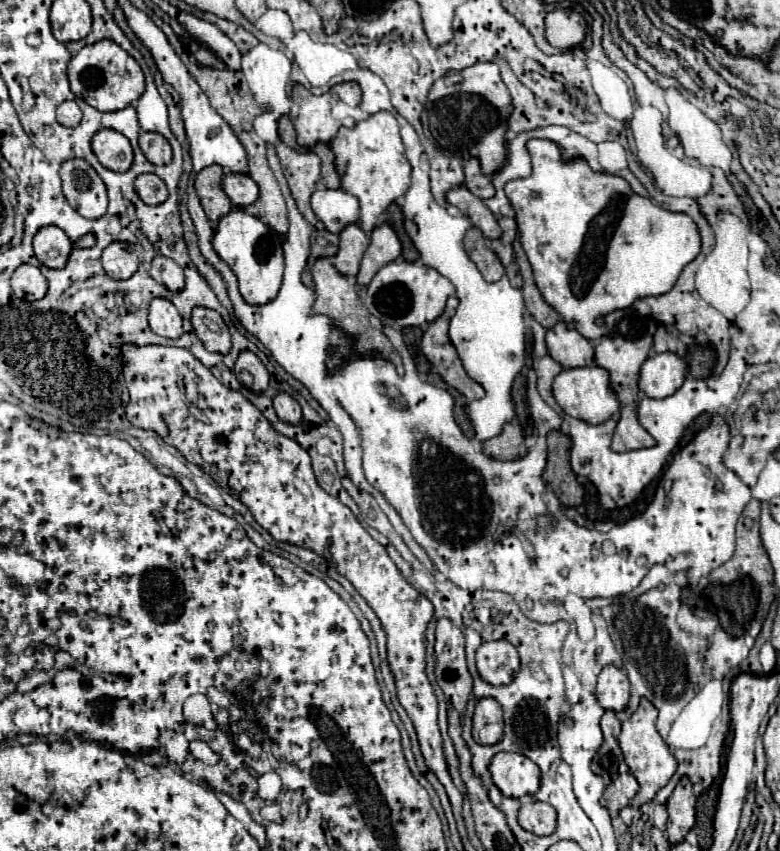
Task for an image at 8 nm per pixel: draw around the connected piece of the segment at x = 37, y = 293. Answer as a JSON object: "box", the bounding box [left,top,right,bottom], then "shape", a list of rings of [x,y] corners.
{"box":[12,263,48,301],"shape":[[[24,263],[12,275],[12,289],[14,289],[14,295],[18,299],[36,301],[36,299],[42,299],[46,295],[48,281],[40,273],[38,267]]]}

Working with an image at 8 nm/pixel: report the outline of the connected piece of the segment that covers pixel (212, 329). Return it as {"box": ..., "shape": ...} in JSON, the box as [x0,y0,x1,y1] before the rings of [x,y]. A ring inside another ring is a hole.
{"box":[192,307,232,355],"shape":[[[194,307],[192,309],[192,327],[196,335],[200,337],[200,341],[204,343],[204,347],[208,347],[208,351],[216,351],[222,355],[230,351],[232,347],[230,331],[218,311],[212,311],[206,307]]]}

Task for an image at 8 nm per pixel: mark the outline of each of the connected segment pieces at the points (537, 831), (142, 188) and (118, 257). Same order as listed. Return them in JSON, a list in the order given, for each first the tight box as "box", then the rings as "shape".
[{"box":[518,801,556,835],"shape":[[[528,801],[520,807],[518,823],[534,835],[550,835],[556,829],[556,809],[542,801]]]},{"box":[134,173,168,205],"shape":[[[146,173],[146,175],[138,175],[138,179],[134,181],[136,193],[140,195],[140,199],[146,205],[160,205],[168,199],[168,189],[166,183],[154,175],[154,173]]]},{"box":[102,241,140,279],"shape":[[[114,241],[104,249],[102,265],[112,279],[130,279],[140,265],[140,257],[132,251],[132,245]]]}]

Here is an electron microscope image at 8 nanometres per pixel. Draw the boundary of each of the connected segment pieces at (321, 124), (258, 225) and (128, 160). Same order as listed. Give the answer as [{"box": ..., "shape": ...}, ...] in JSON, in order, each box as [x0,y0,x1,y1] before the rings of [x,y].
[{"box":[290,81,362,147],"shape":[[[350,81],[350,83],[340,83],[340,85],[334,85],[328,93],[324,95],[312,95],[306,87],[302,85],[294,85],[292,87],[292,107],[290,107],[290,121],[298,133],[298,145],[300,147],[314,147],[316,143],[330,143],[334,137],[336,137],[336,131],[346,125],[346,127],[352,127],[356,121],[354,119],[344,119],[344,121],[336,121],[330,111],[332,107],[338,103],[338,101],[344,101],[348,105],[360,105],[362,101],[362,91],[360,91],[360,85]]]},{"box":[214,209,284,303],"shape":[[[232,209],[218,221],[214,233],[214,251],[232,267],[238,277],[240,293],[248,303],[268,303],[276,297],[276,291],[282,283],[284,273],[284,255],[282,255],[282,237],[264,225],[258,217],[248,215],[242,209]]]},{"box":[92,129,134,173],"shape":[[[114,129],[98,131],[92,139],[92,149],[94,149],[94,155],[98,157],[98,161],[110,171],[124,173],[130,169],[130,165],[134,161],[130,141]]]}]

